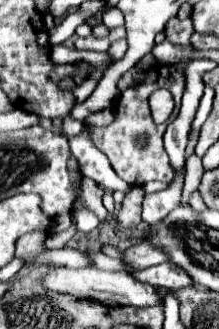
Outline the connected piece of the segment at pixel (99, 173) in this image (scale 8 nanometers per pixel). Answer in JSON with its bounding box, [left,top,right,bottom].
[70,125,130,193]

